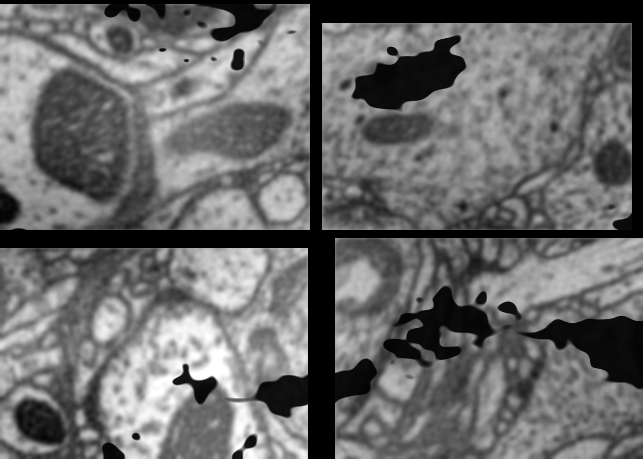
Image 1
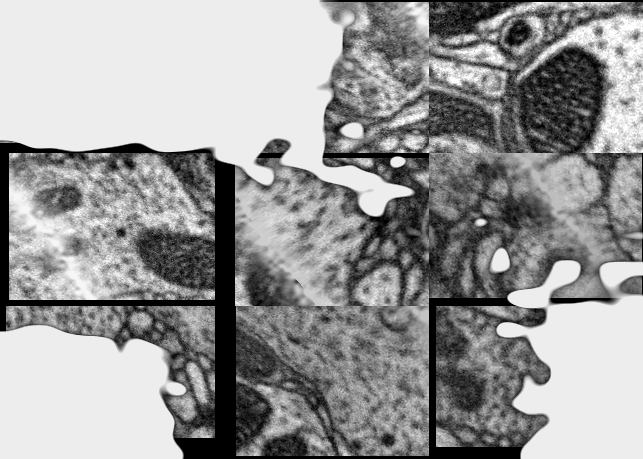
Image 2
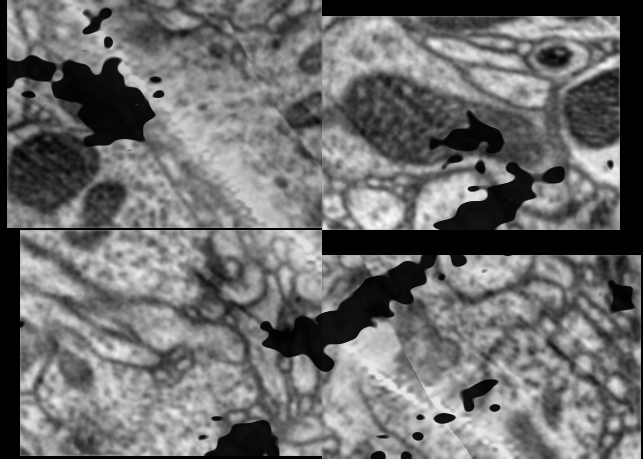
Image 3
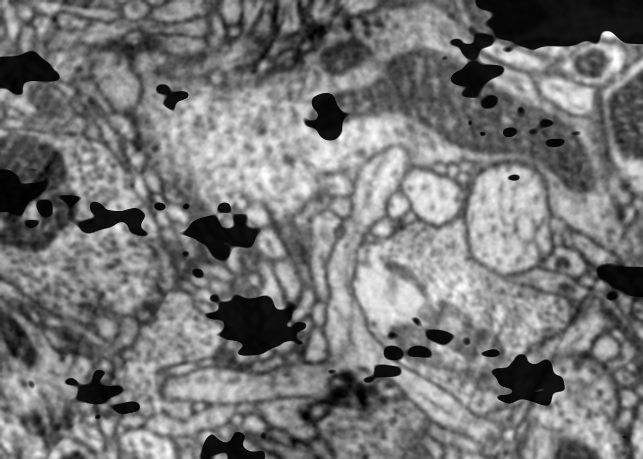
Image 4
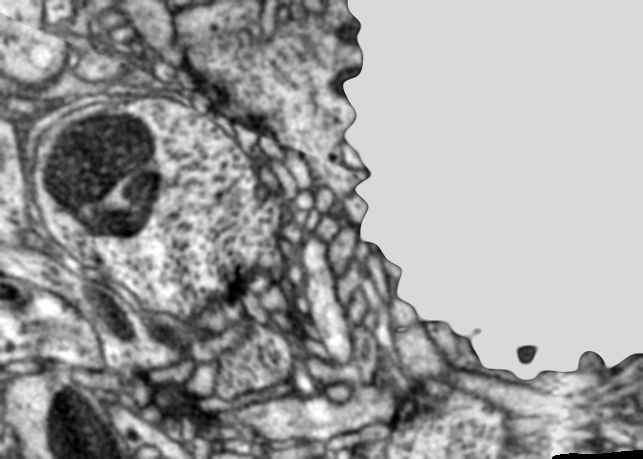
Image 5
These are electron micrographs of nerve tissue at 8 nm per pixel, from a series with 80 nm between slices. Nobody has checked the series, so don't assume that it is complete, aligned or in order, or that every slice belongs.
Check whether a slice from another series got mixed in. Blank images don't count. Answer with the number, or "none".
none

